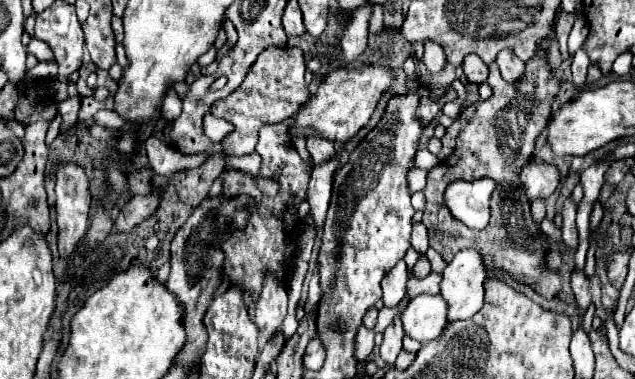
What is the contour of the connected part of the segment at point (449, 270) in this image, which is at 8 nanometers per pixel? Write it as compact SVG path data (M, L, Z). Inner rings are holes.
M473 248L461 250L443 270L441 296L447 302L447 320L467 320L483 306L483 282L487 270L481 254Z

